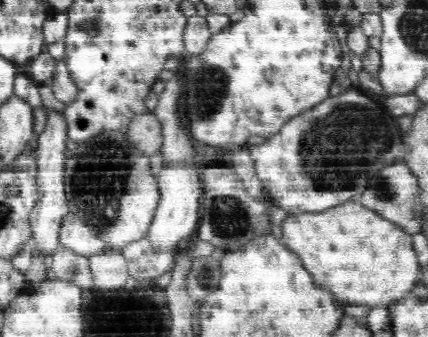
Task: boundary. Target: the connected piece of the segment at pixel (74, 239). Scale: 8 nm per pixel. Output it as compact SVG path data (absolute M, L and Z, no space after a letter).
M69 213L59 232L59 243L74 253L90 256L107 249L107 244L88 225Z

